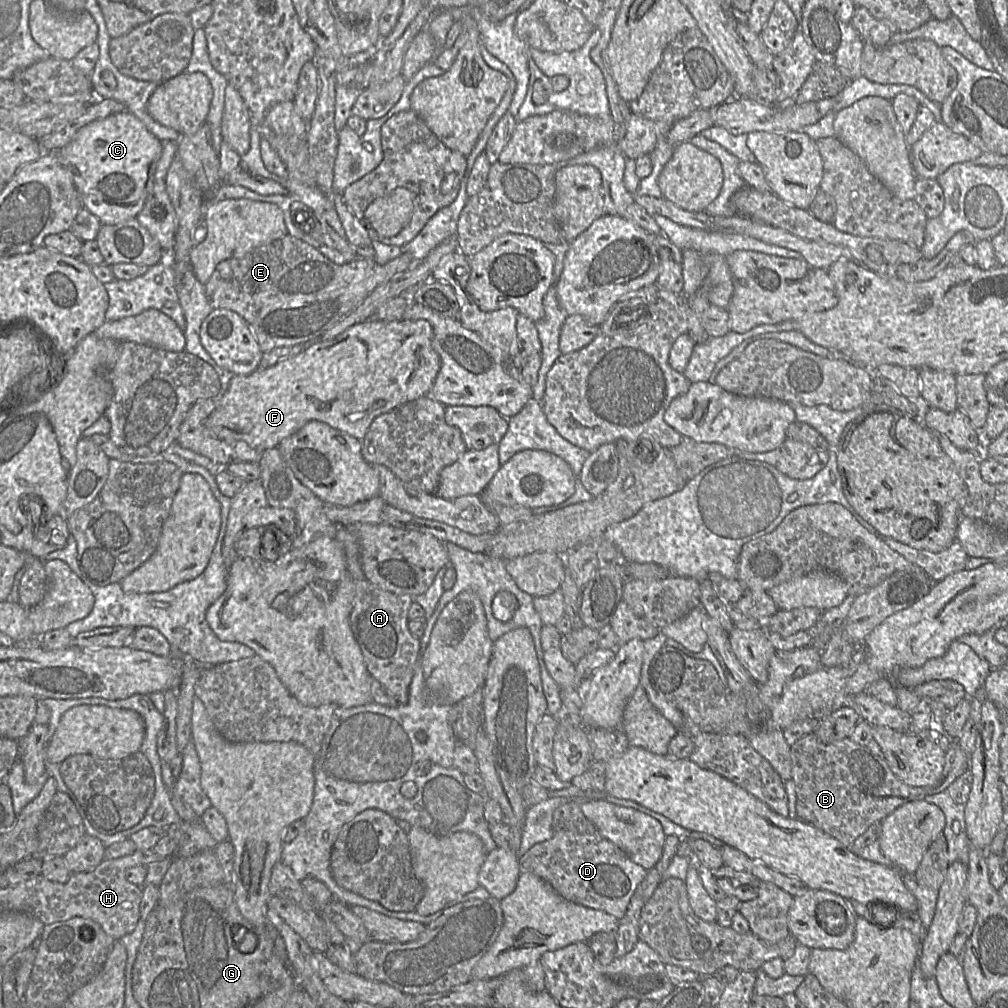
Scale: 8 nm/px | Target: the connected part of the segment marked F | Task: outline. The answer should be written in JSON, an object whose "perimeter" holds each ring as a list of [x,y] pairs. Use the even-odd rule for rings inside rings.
{"perimeter":[[[372,318],[356,324],[339,334],[334,339],[314,344],[307,348],[303,353],[281,360],[271,367],[266,369],[258,368],[251,374],[245,376],[233,375],[228,389],[223,391],[216,399],[216,406],[206,421],[206,427],[215,437],[226,443],[234,440],[243,440],[258,451],[277,447],[283,439],[299,431],[311,420],[324,422],[337,430],[362,440],[376,417],[430,393],[441,368],[440,357],[433,348],[432,340],[433,328],[426,320],[381,321]]]}

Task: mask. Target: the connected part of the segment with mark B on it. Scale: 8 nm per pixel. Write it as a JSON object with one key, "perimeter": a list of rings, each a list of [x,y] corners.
{"perimeter":[[[809,733],[790,745],[792,761],[791,780],[796,790],[797,817],[829,834],[844,846],[851,847],[857,837],[862,835],[872,824],[882,822],[898,807],[911,801],[924,800],[926,796],[947,791],[948,787],[962,774],[969,770],[970,756],[956,740],[952,741],[945,755],[945,765],[941,779],[933,786],[913,787],[903,783],[891,771],[884,757],[871,753],[866,746],[853,742],[849,737],[824,744],[814,733]]]}

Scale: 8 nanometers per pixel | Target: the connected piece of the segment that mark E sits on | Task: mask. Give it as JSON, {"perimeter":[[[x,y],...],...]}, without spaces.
{"perimeter":[[[286,235],[262,245],[243,258],[231,258],[220,262],[205,284],[205,294],[210,306],[238,313],[251,327],[263,353],[281,347],[292,347],[306,343],[332,328],[354,311],[379,285],[367,291],[359,285],[364,276],[375,265],[374,260],[356,257],[337,265],[306,242]]]}

